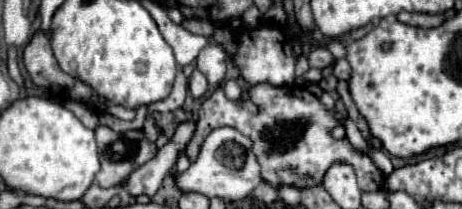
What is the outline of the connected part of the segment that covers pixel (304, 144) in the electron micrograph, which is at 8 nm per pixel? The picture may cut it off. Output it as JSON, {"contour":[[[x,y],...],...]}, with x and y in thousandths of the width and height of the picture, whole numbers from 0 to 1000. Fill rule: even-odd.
{"contour":[[[561,397],[526,435],[513,483],[487,464],[483,426],[470,416],[435,502],[431,541],[431,617],[426,646],[413,665],[400,742],[409,770],[422,770],[444,656],[470,608],[509,608],[526,646],[535,646],[548,684],[543,722],[552,732],[565,789],[565,847],[591,895],[630,885],[643,904],[695,885],[699,828],[725,770],[751,770],[768,799],[777,847],[781,914],[816,914],[829,895],[829,828],[807,780],[803,751],[777,732],[755,675],[725,665],[716,627],[729,598],[747,598],[747,569],[725,569],[725,541],[747,541],[742,483],[725,474],[725,522],[703,522],[686,455],[677,455],[656,407],[613,407],[591,416],[578,397]],[[526,598],[535,627],[526,627]]]}

